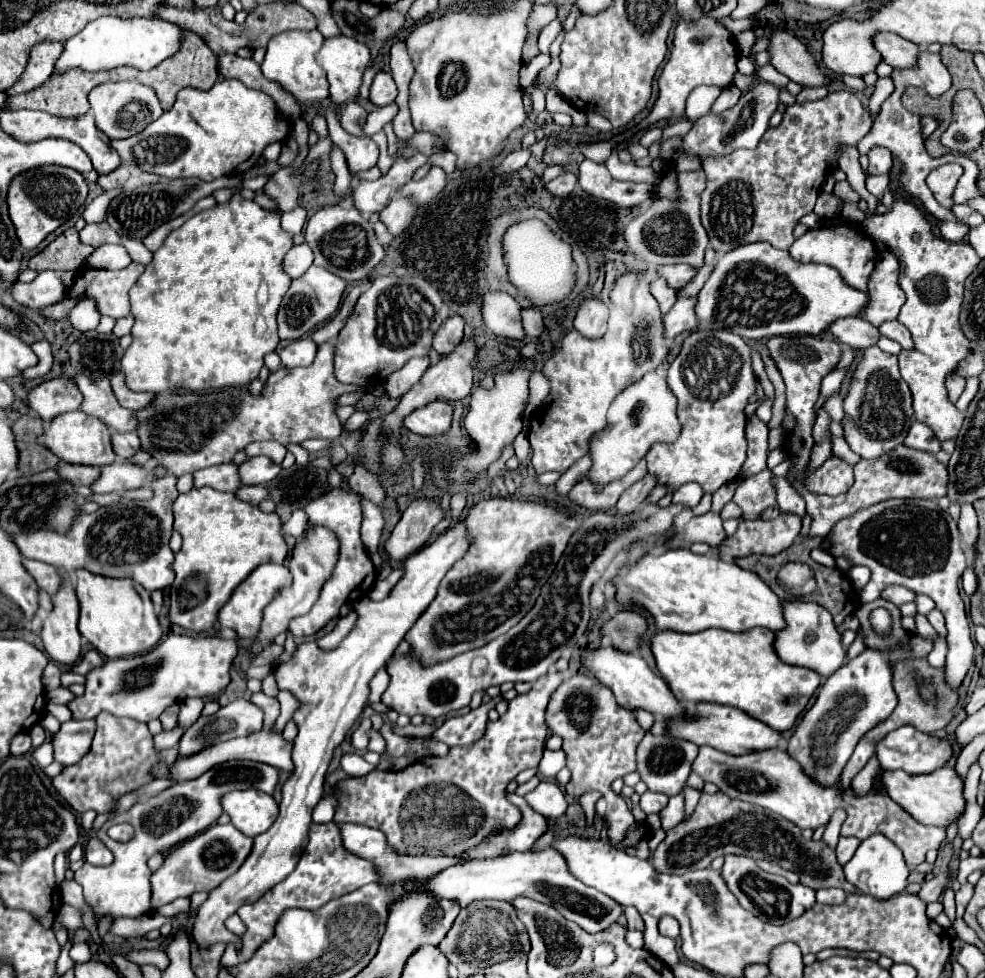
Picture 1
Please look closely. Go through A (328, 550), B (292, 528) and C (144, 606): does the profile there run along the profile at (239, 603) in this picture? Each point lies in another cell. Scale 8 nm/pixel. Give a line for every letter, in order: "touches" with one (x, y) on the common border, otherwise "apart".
A: touches (272, 600)
B: apart
C: apart

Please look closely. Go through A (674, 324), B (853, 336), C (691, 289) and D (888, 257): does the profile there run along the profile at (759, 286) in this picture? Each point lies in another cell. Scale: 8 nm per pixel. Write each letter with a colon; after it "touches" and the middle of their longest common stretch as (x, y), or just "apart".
A: touches (695, 313)
B: touches (841, 317)
C: touches (705, 281)
D: touches (867, 303)

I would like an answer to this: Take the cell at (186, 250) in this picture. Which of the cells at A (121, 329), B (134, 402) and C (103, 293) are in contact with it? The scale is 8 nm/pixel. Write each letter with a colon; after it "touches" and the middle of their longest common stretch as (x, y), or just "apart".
A: touches (133, 322)
B: touches (134, 390)
C: touches (131, 288)

